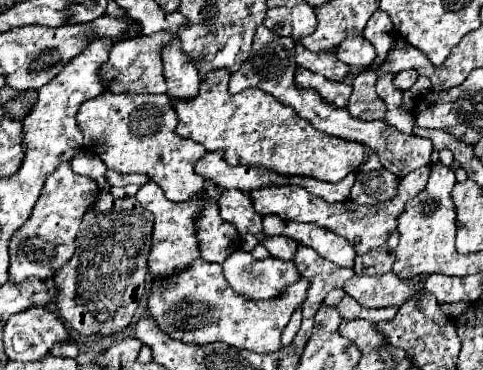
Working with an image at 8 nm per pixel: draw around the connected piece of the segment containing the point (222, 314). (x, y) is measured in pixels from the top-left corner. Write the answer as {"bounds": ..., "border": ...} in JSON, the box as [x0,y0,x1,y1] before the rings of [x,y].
{"bounds":[148,258,308,354],"border":[[[198,258],[182,274],[182,280],[174,284],[174,288],[166,288],[166,292],[158,292],[158,288],[152,288],[148,310],[156,318],[162,332],[176,340],[194,344],[208,344],[220,340],[230,346],[244,348],[248,352],[272,354],[282,348],[282,330],[290,322],[290,316],[296,306],[304,302],[306,288],[308,280],[302,278],[298,284],[292,284],[286,290],[286,296],[282,296],[282,300],[254,304],[254,300],[242,300],[242,296],[234,296],[234,292],[230,292],[230,286],[222,276],[220,264]]]}

